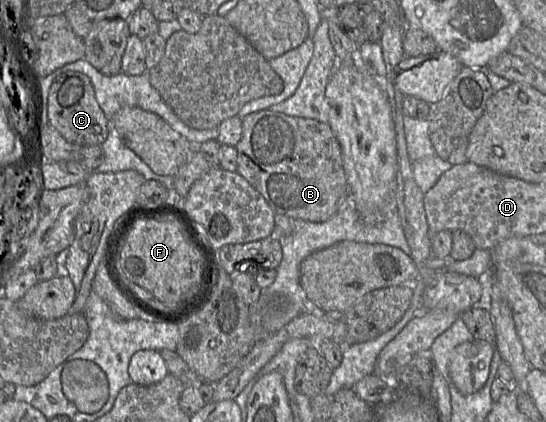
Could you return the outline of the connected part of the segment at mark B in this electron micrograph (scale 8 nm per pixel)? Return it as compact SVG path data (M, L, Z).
M270 109L252 112L242 119L242 137L236 144L237 170L270 206L275 215L320 223L333 217L348 198L341 147L329 123L289 116Z

